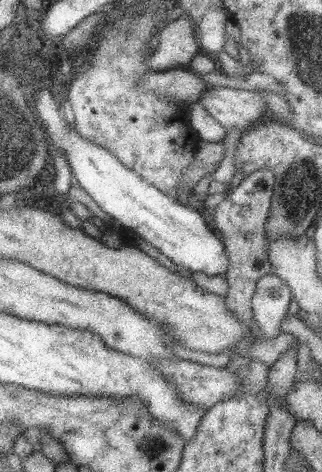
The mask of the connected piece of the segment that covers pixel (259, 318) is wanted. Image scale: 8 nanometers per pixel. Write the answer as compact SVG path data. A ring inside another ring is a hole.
M274 273L259 279L251 301L254 321L263 340L274 340L280 333L282 321L289 313L290 288Z

